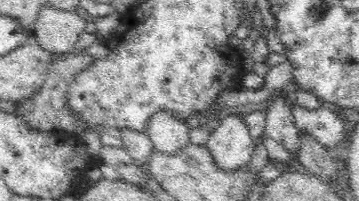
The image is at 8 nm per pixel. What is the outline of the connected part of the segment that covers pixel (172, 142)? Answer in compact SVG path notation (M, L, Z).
M161 110L151 116L146 133L154 148L163 154L175 154L189 144L189 127L174 112Z

